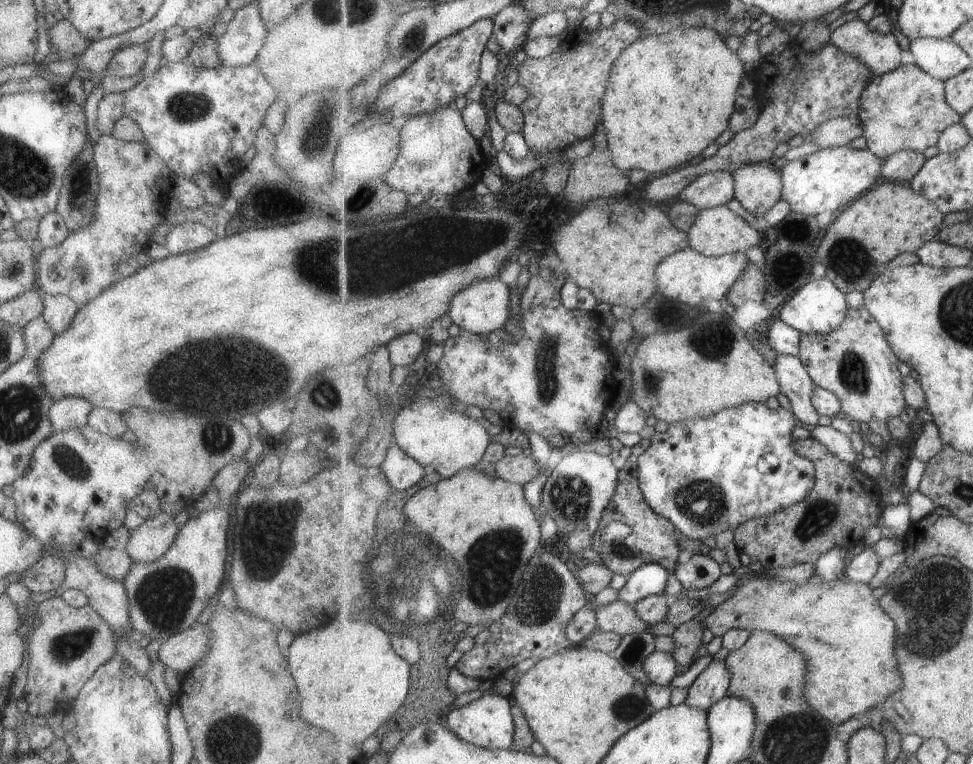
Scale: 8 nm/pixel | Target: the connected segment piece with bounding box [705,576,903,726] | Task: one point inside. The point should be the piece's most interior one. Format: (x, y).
(849, 640)

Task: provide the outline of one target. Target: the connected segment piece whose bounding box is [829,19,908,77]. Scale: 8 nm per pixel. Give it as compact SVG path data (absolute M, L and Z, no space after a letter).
M860 19L848 21L836 28L829 42L863 60L875 77L897 70L908 59L893 34L879 34Z

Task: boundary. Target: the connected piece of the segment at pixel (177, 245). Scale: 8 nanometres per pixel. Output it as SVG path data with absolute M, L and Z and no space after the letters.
M198 222L173 225L165 236L165 246L171 255L199 250L216 241L215 232Z

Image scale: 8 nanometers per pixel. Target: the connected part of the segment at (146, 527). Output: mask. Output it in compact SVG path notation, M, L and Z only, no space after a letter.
M159 511L136 529L129 531L128 542L121 547L133 563L153 562L173 544L179 530L173 517Z

